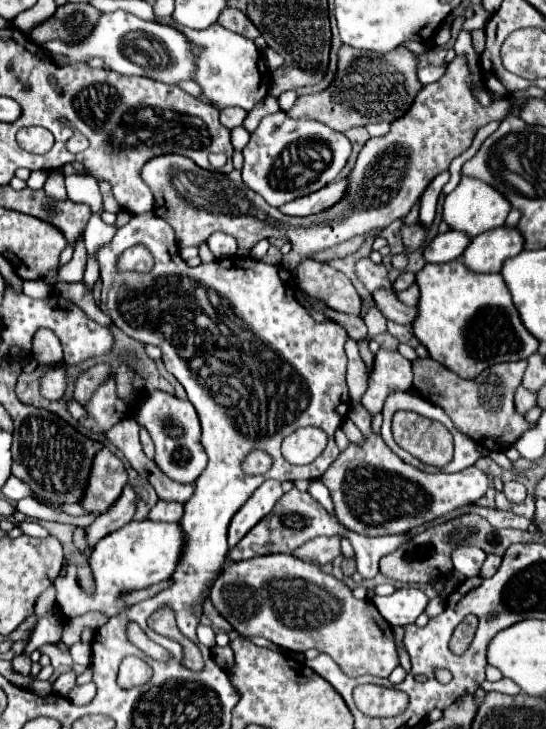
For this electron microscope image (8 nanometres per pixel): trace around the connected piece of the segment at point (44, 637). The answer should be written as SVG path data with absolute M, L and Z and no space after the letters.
M52 608L44 618L38 620L34 634L31 635L23 653L30 655L42 644L56 644L62 636L62 626L64 626L64 620L62 616L58 616L58 608Z

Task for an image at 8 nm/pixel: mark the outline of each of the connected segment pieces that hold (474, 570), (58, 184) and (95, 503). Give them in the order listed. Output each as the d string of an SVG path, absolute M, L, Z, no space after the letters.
M458 548L452 552L454 568L466 578L478 576L484 560L486 560L486 552L482 552L480 548Z
M50 172L44 190L46 190L52 198L64 200L64 198L66 198L66 190L64 190L64 176L62 176L60 172Z
M102 448L94 458L88 488L80 502L82 508L98 514L106 512L110 504L114 504L114 500L118 500L122 494L126 482L128 474L124 464L108 448Z

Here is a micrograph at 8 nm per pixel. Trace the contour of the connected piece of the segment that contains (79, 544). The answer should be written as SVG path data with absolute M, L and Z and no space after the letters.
M76 528L76 530L74 530L74 544L76 544L76 548L78 548L84 556L90 556L92 548L90 548L90 544L86 542L86 532L84 532L84 528Z

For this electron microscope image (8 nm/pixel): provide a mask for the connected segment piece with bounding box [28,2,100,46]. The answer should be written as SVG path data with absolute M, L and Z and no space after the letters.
M70 2L66 6L60 6L56 14L50 16L48 20L34 26L34 30L28 32L28 36L40 46L54 38L62 38L66 42L78 42L84 36L88 36L88 32L98 22L98 18L100 12L94 6Z

